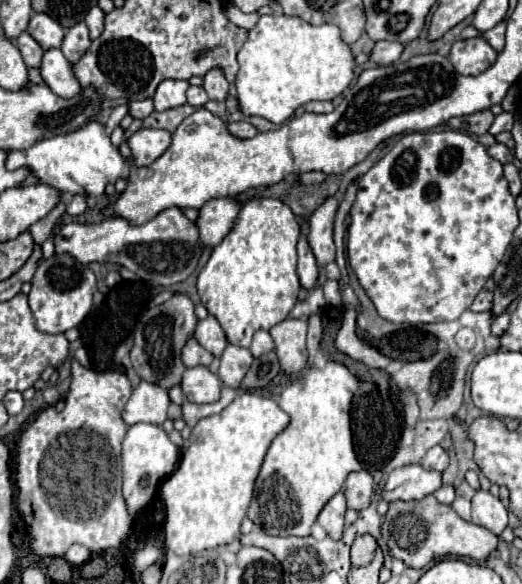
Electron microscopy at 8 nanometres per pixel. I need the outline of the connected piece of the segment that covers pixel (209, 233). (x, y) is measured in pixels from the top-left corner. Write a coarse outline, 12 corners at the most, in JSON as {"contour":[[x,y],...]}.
{"contour":[[212,199],[196,221],[204,247],[216,247],[244,203]]}

